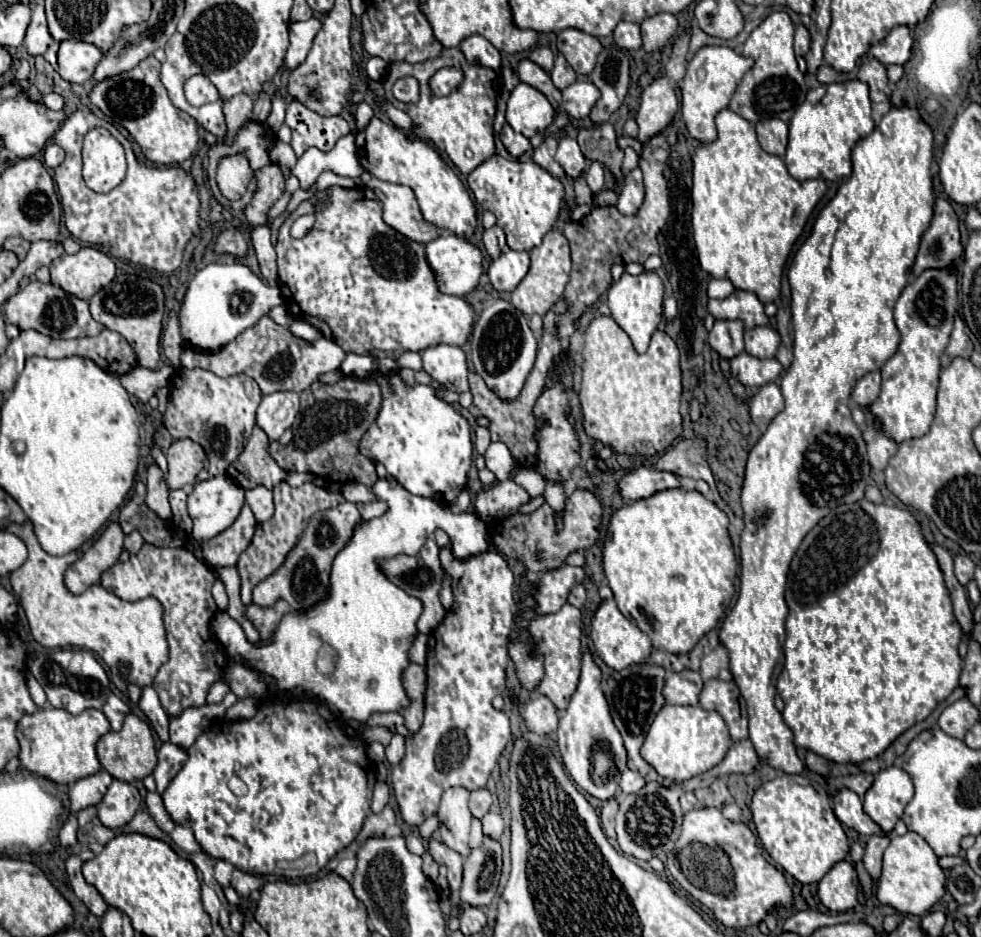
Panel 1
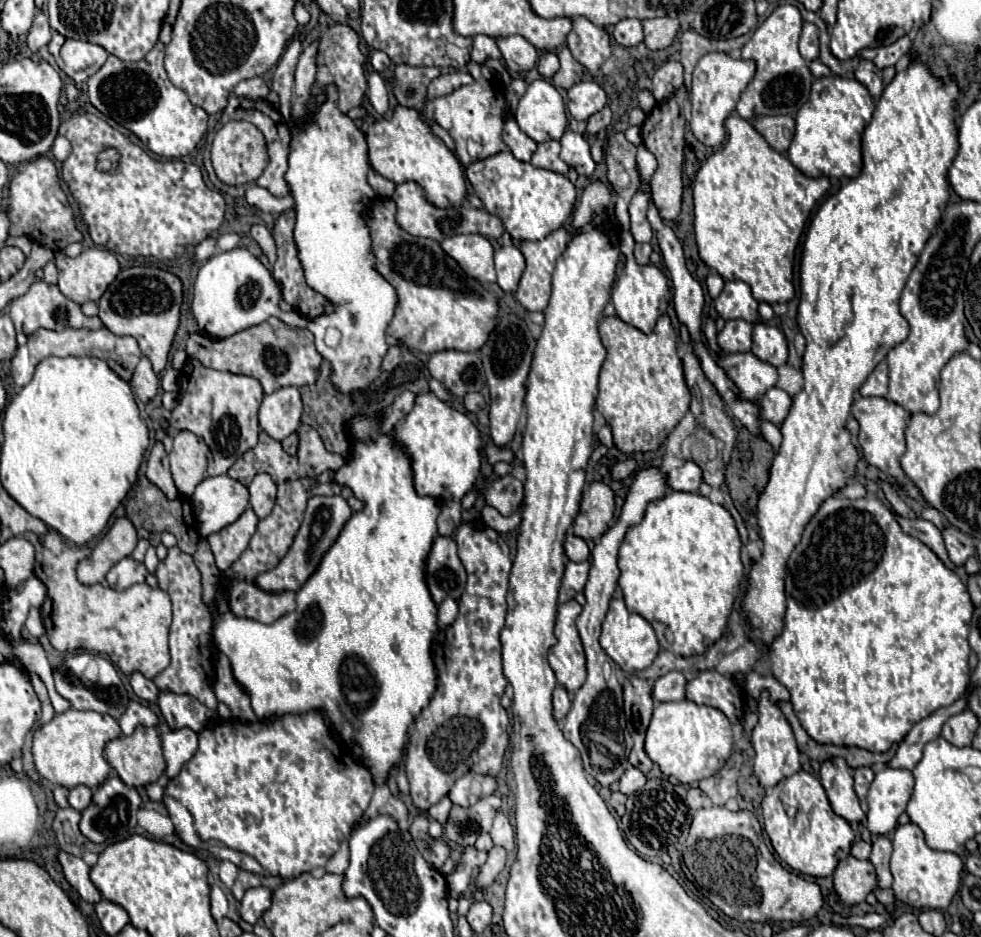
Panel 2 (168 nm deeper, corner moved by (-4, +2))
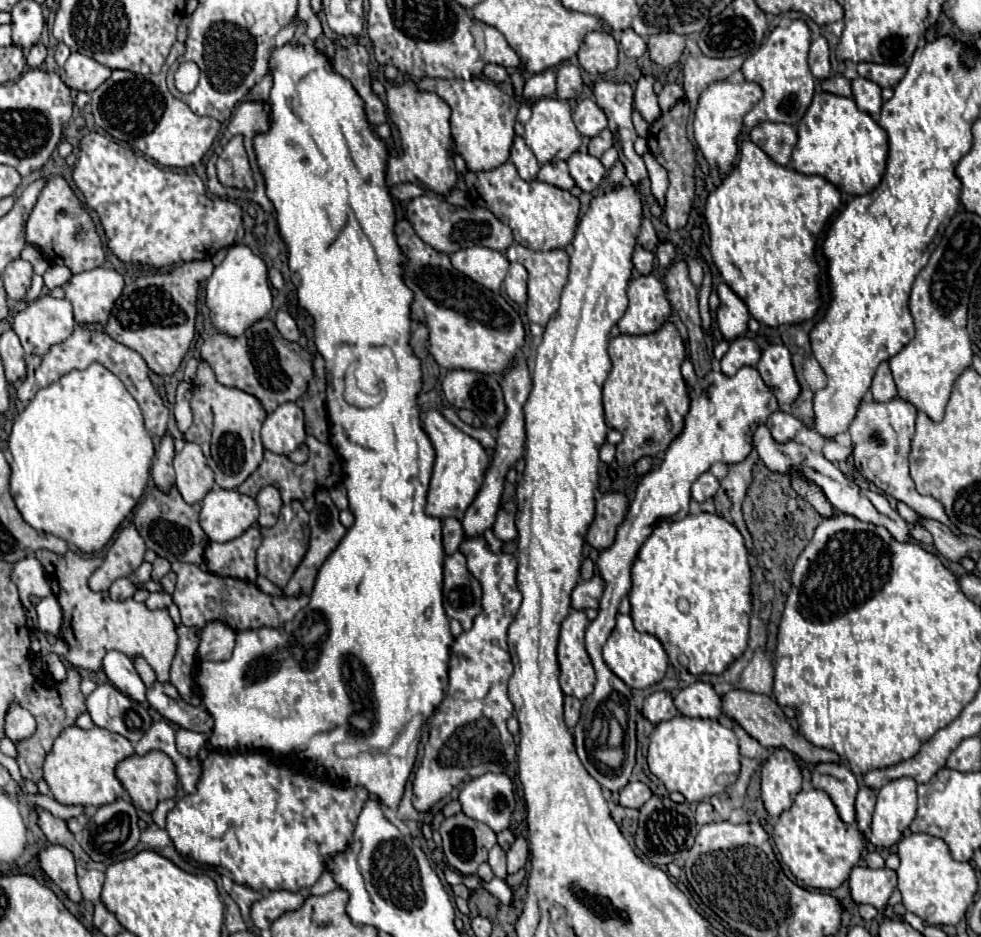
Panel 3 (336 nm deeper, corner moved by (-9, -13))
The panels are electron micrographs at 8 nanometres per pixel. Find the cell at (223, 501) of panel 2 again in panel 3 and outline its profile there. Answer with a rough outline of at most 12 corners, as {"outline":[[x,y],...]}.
{"outline":[[210,490],[200,526],[212,542],[228,542],[256,524],[254,498]]}

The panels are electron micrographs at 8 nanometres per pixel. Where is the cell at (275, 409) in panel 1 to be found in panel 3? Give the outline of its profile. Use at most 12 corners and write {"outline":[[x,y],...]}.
{"outline":[[280,404],[262,424],[262,444],[290,454],[306,440],[304,412]]}

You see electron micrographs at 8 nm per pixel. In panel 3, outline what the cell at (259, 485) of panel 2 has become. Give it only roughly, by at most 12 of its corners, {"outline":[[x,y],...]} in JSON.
{"outline":[[274,486],[258,492],[258,524],[272,528],[282,508],[280,492]]}

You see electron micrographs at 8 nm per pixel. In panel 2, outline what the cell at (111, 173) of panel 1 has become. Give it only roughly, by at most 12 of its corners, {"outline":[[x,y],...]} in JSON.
{"outline":[[107,149],[99,155],[99,169],[117,165],[117,151]]}

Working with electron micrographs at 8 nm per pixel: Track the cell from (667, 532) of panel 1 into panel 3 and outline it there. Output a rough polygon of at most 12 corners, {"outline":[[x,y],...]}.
{"outline":[[722,516],[662,520],[632,564],[634,628],[674,668],[748,644],[748,550]]}

